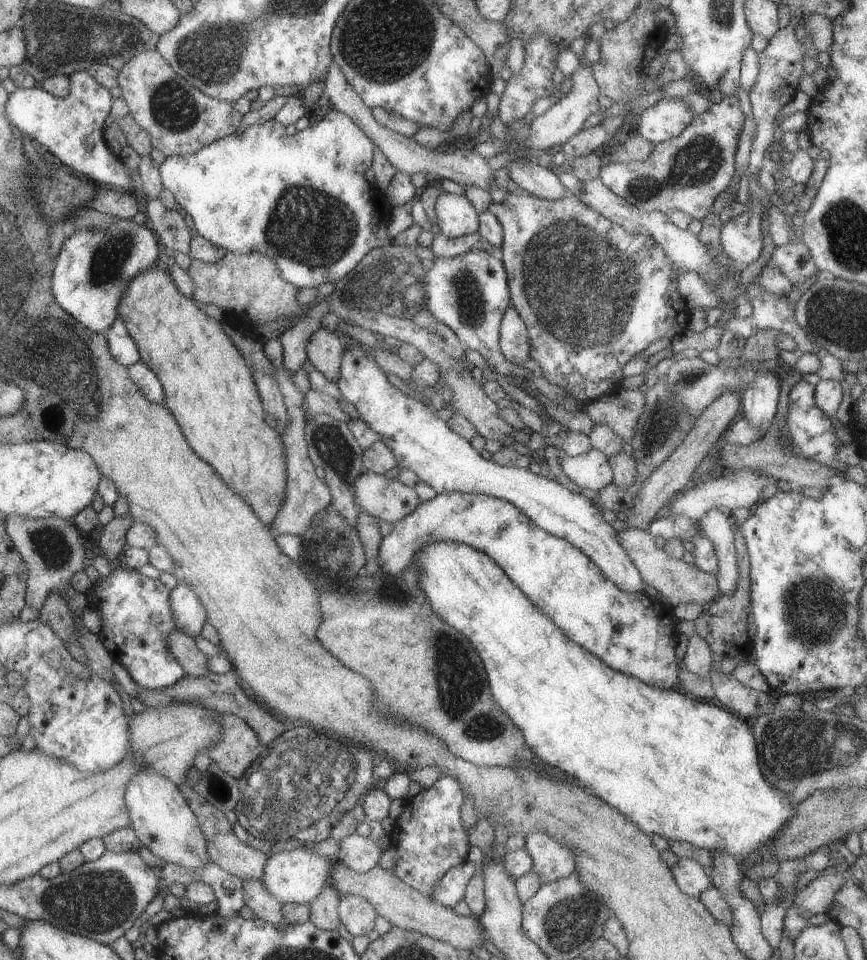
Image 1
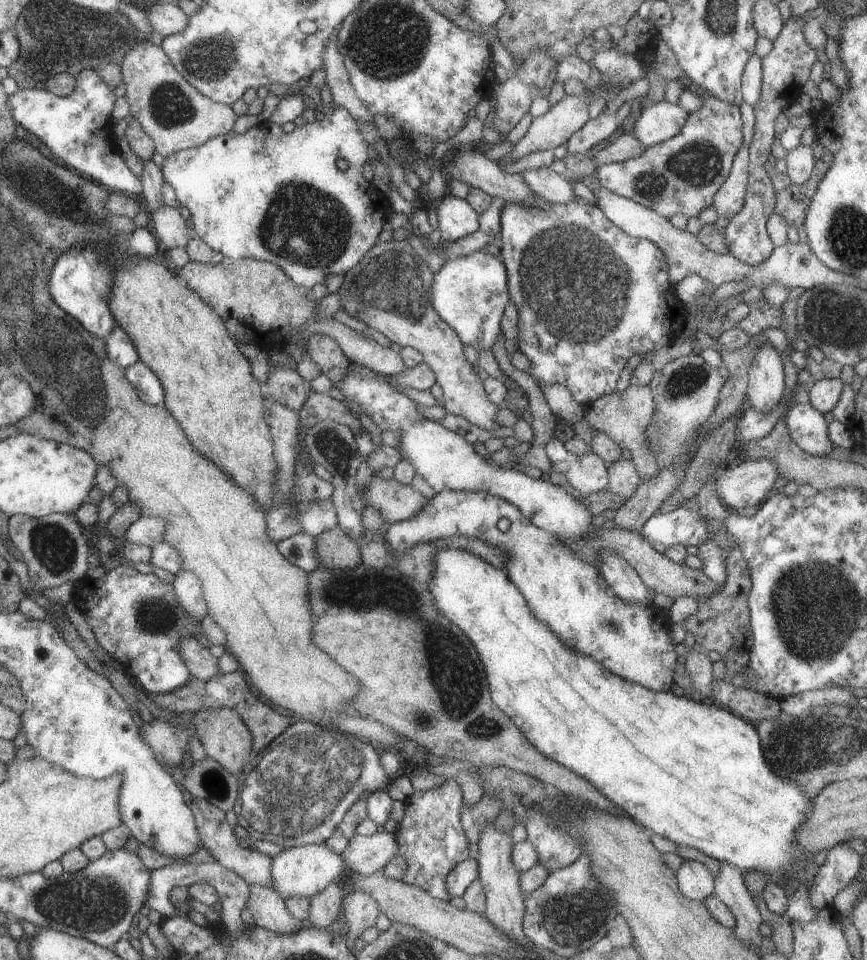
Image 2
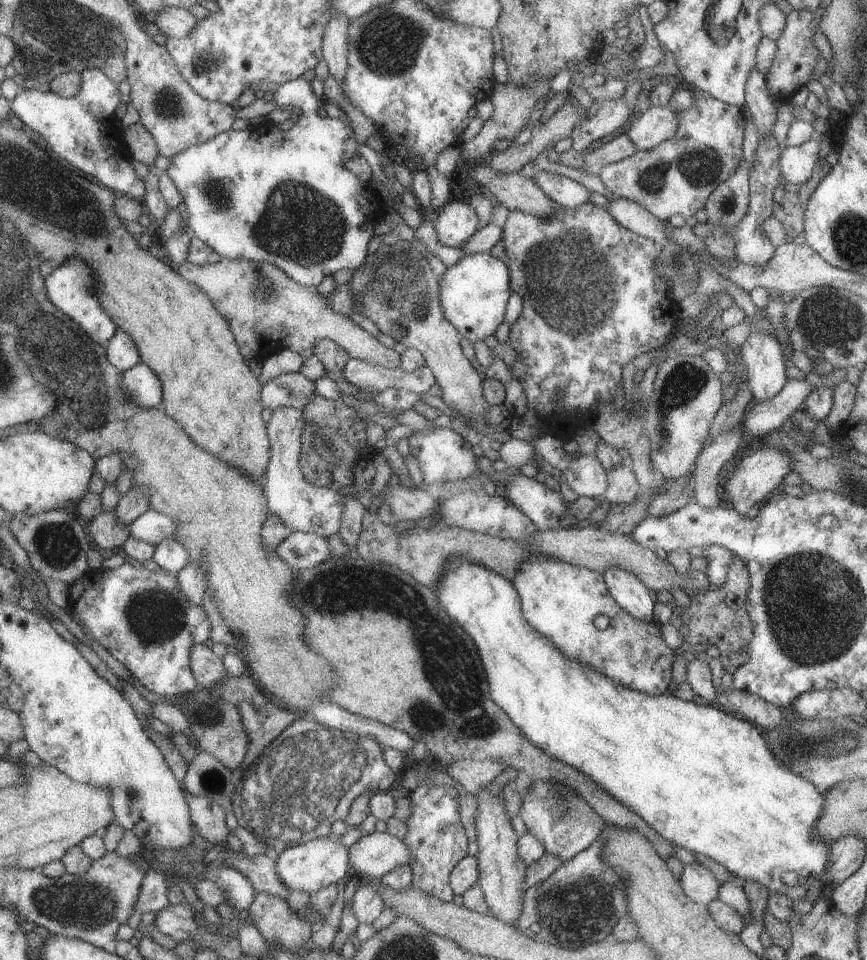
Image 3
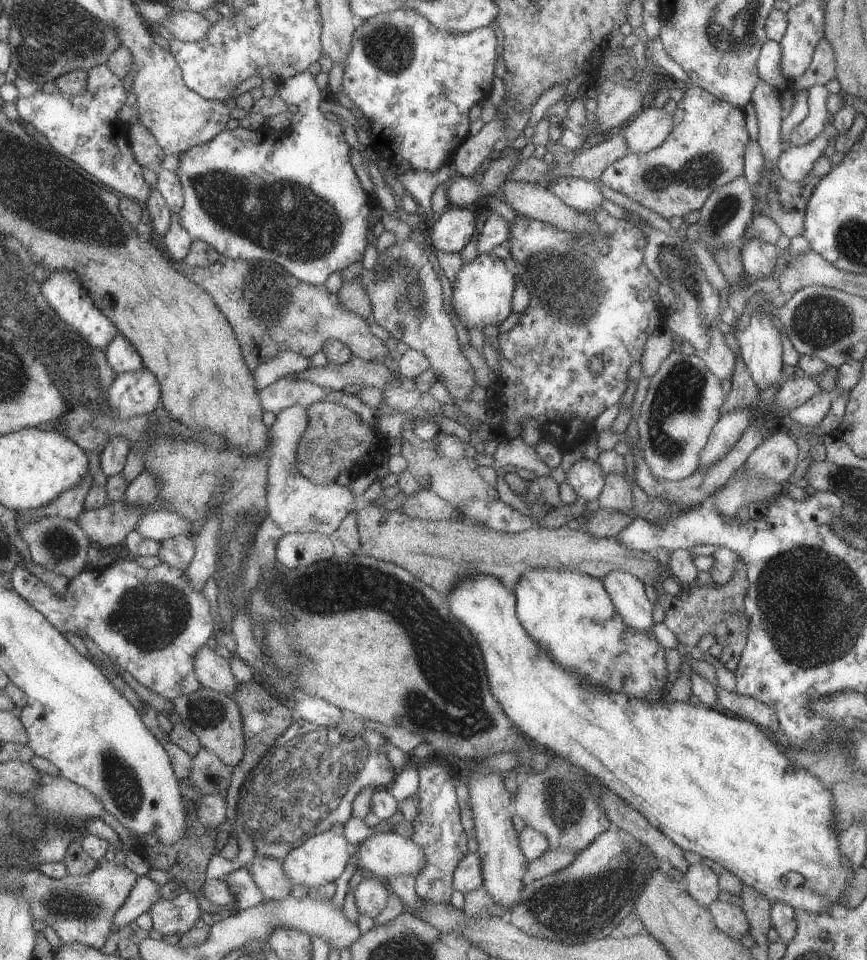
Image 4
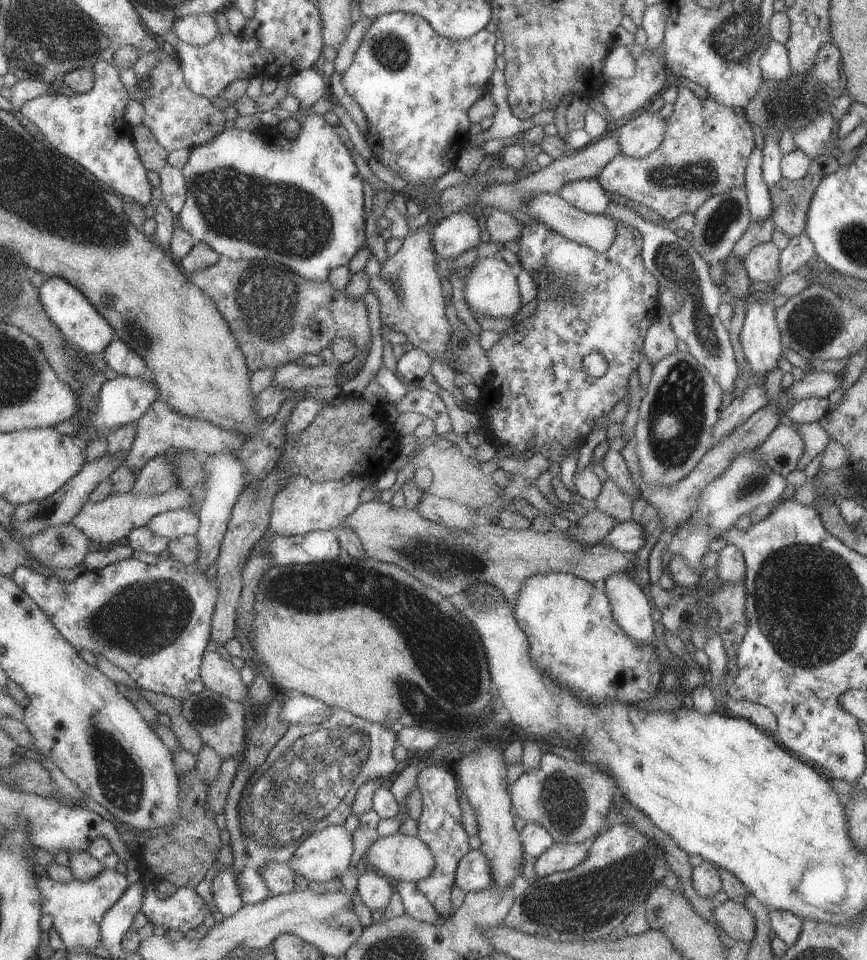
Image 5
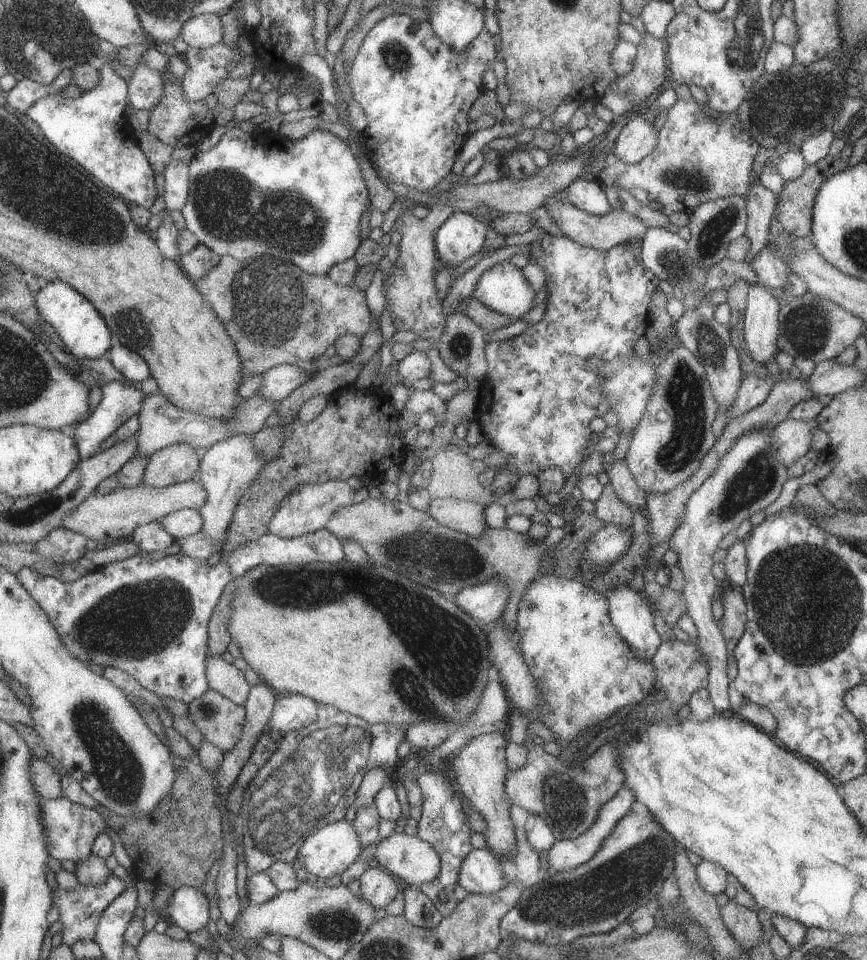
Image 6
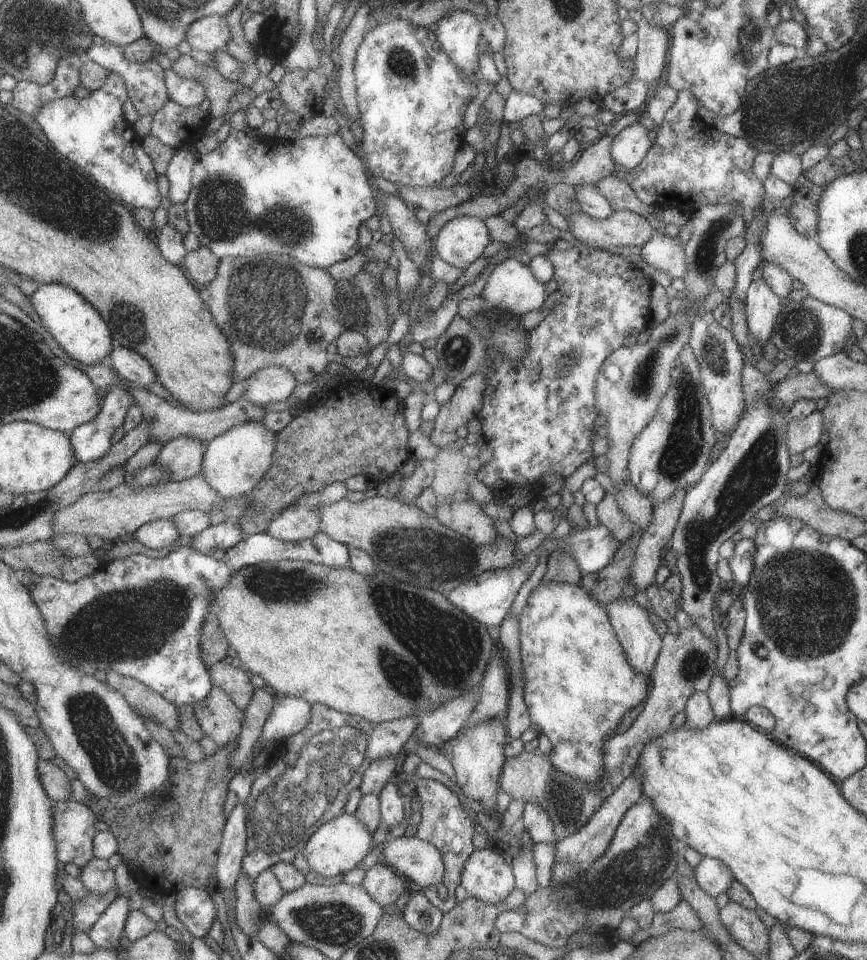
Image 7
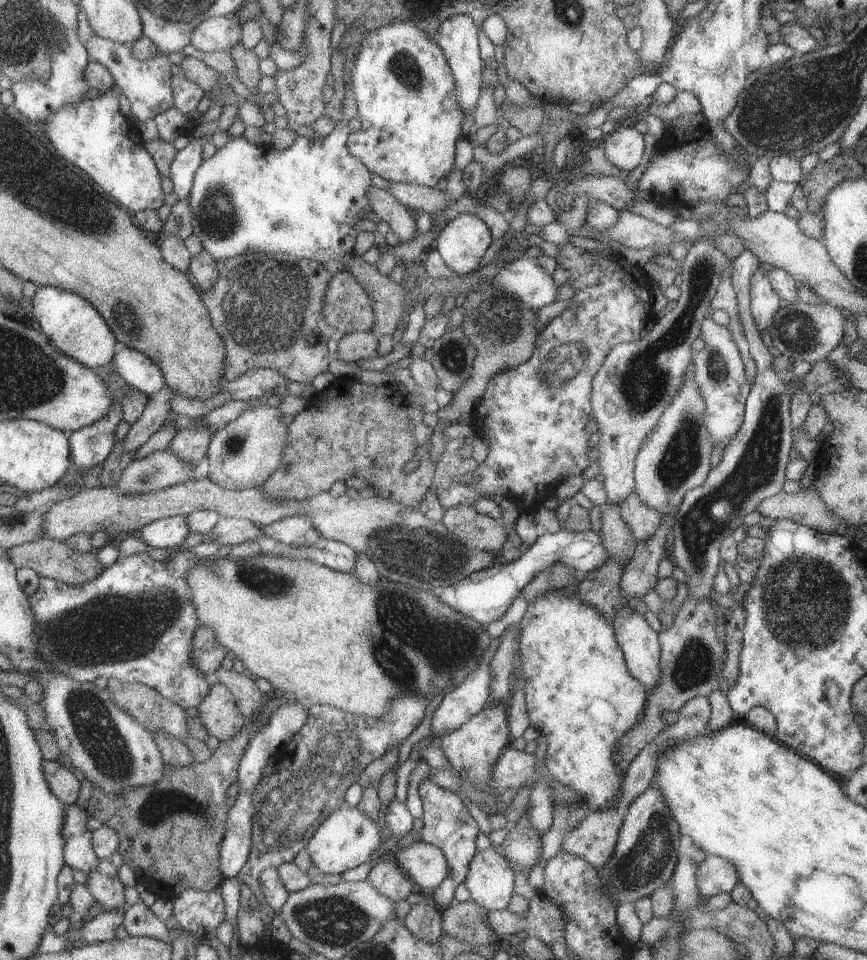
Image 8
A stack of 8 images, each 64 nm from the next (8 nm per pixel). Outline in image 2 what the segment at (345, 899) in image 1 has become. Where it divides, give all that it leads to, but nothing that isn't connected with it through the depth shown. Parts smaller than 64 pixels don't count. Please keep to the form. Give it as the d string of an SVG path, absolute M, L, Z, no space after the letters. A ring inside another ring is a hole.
M358 889L349 890L339 915L348 927L347 942L356 940L365 928L373 927L379 914L378 903L369 894Z

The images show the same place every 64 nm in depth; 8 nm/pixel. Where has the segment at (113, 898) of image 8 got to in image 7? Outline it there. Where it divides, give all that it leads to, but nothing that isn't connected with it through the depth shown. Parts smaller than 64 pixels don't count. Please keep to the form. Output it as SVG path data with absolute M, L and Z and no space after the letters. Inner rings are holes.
M93 856L81 866L79 880L88 892L101 896L103 892L109 892L111 888L117 886L113 877L113 869L108 859Z

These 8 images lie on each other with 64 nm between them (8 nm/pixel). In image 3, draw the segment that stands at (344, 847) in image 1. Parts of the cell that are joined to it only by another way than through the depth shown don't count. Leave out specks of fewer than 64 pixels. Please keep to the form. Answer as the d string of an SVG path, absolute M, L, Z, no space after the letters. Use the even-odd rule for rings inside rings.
M383 831L361 835L347 848L348 866L352 874L365 880L379 880L383 874L401 864L409 864L409 848L394 835Z

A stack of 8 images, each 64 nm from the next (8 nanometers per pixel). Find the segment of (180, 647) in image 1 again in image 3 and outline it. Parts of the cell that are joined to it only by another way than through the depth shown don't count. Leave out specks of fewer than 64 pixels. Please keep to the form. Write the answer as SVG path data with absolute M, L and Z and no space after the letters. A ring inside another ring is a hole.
M195 643L189 648L189 668L201 688L209 688L228 676L222 657L215 655L203 643Z

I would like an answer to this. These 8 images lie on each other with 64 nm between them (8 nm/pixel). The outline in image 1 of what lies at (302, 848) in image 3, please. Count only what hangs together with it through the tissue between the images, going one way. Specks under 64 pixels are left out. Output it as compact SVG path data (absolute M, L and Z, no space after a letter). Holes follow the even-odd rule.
M284 850L268 855L268 860L265 862L263 871L262 884L263 887L272 895L278 902L283 903L309 903L312 902L320 893L321 890L329 884L330 871L334 866L335 861L329 860L327 856L319 856L311 850Z

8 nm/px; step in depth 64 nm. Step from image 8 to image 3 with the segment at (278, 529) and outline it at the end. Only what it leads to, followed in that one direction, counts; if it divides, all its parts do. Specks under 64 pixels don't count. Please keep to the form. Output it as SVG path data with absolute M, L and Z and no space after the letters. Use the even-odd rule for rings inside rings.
M291 407L275 408L266 422L266 429L271 456L265 470L263 494L268 510L271 510L271 514L275 514L289 530L313 533L322 537L336 534L343 508L341 494L307 482L298 465L301 430L303 430L301 410Z

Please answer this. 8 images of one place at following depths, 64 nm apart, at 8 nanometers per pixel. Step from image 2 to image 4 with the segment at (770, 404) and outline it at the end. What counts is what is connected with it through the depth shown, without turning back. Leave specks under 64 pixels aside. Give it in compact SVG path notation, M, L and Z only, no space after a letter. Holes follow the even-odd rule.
M764 311L753 312L747 330L734 332L734 337L739 344L741 360L749 372L749 378L753 380L757 392L772 387L773 389L781 385L787 378L782 371L783 362L781 361L781 340L779 332L771 323L771 318Z

